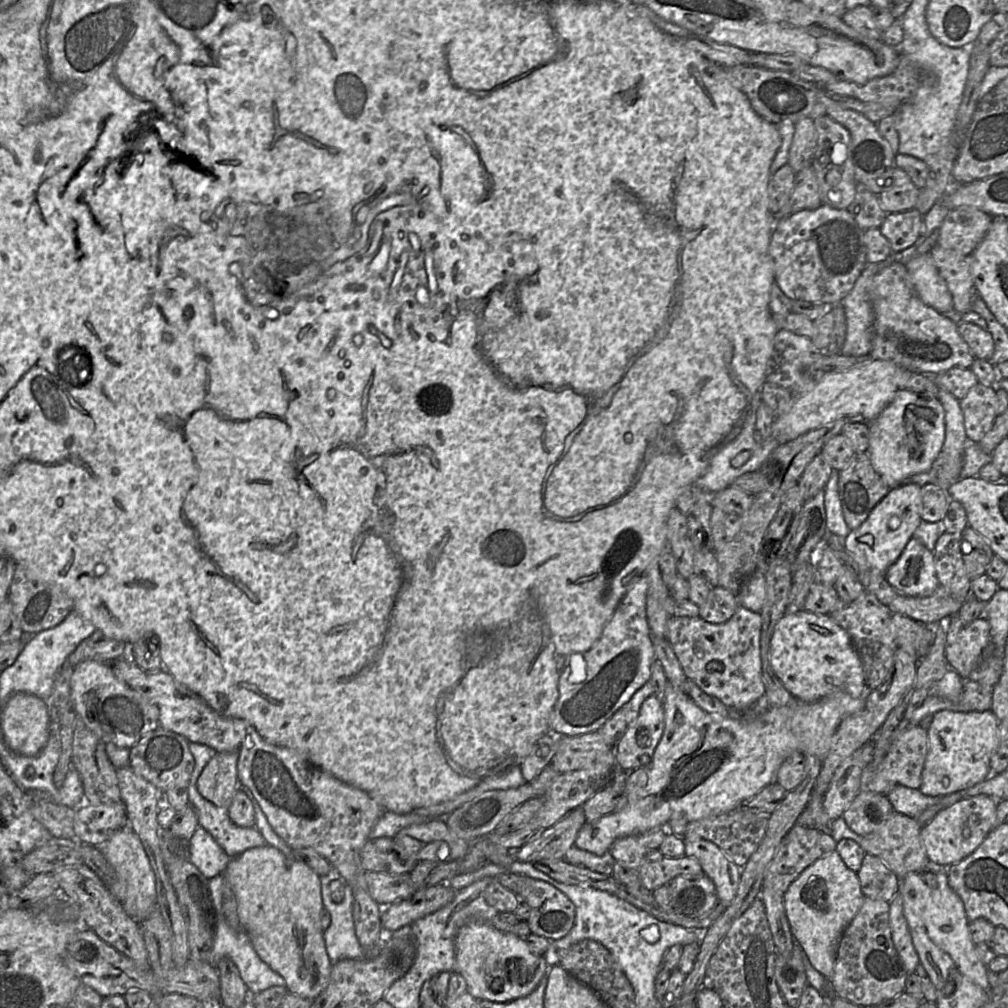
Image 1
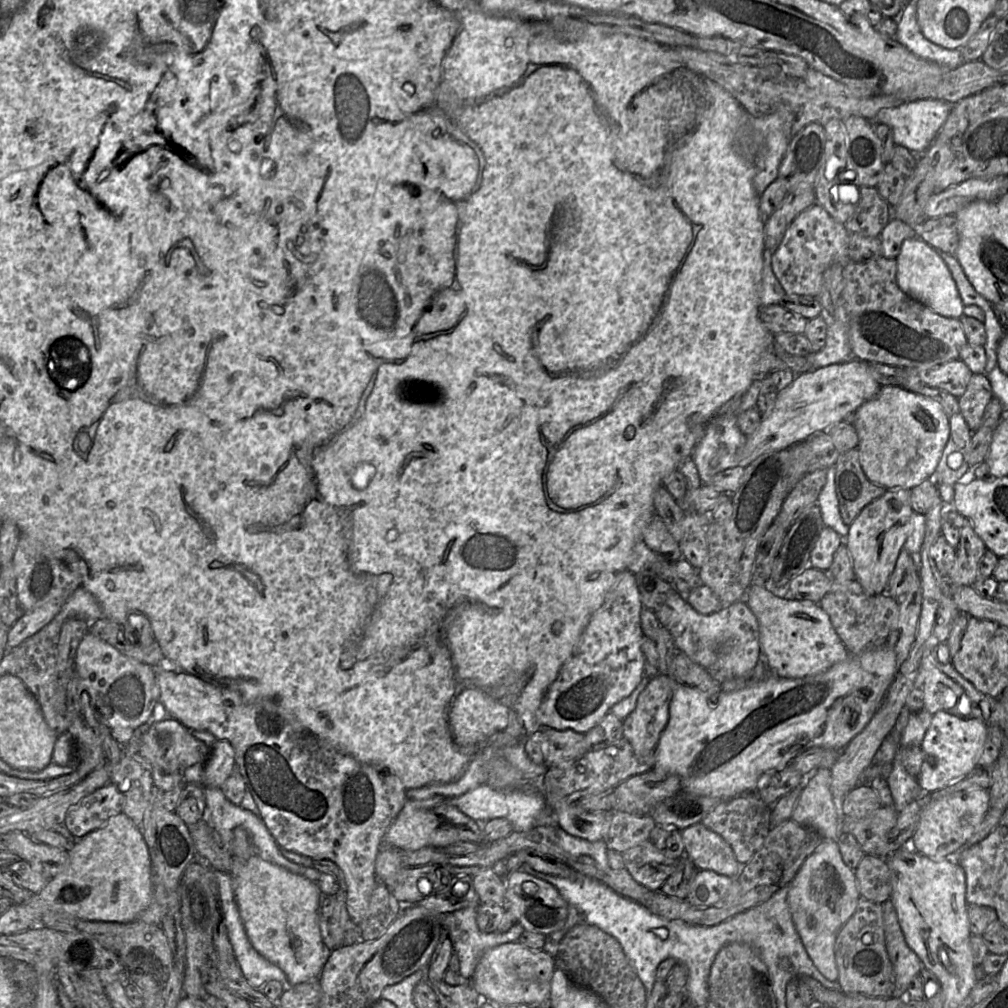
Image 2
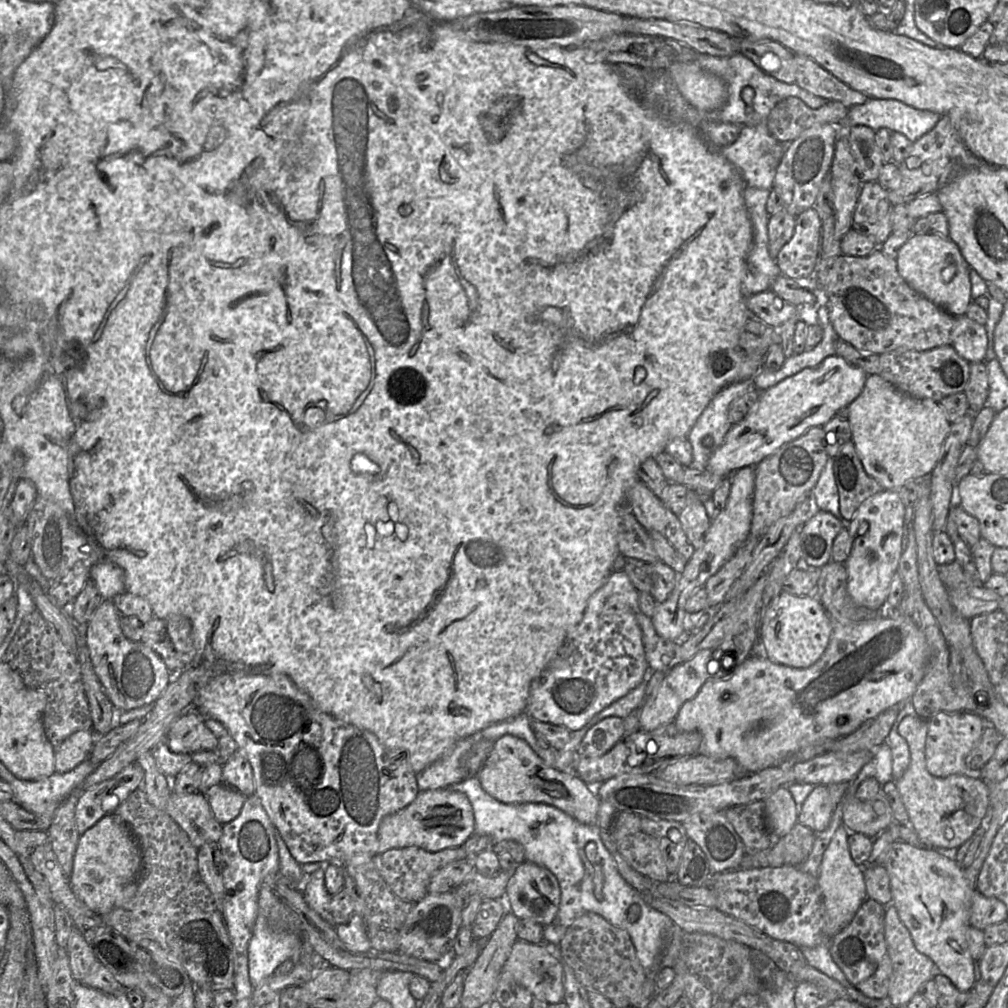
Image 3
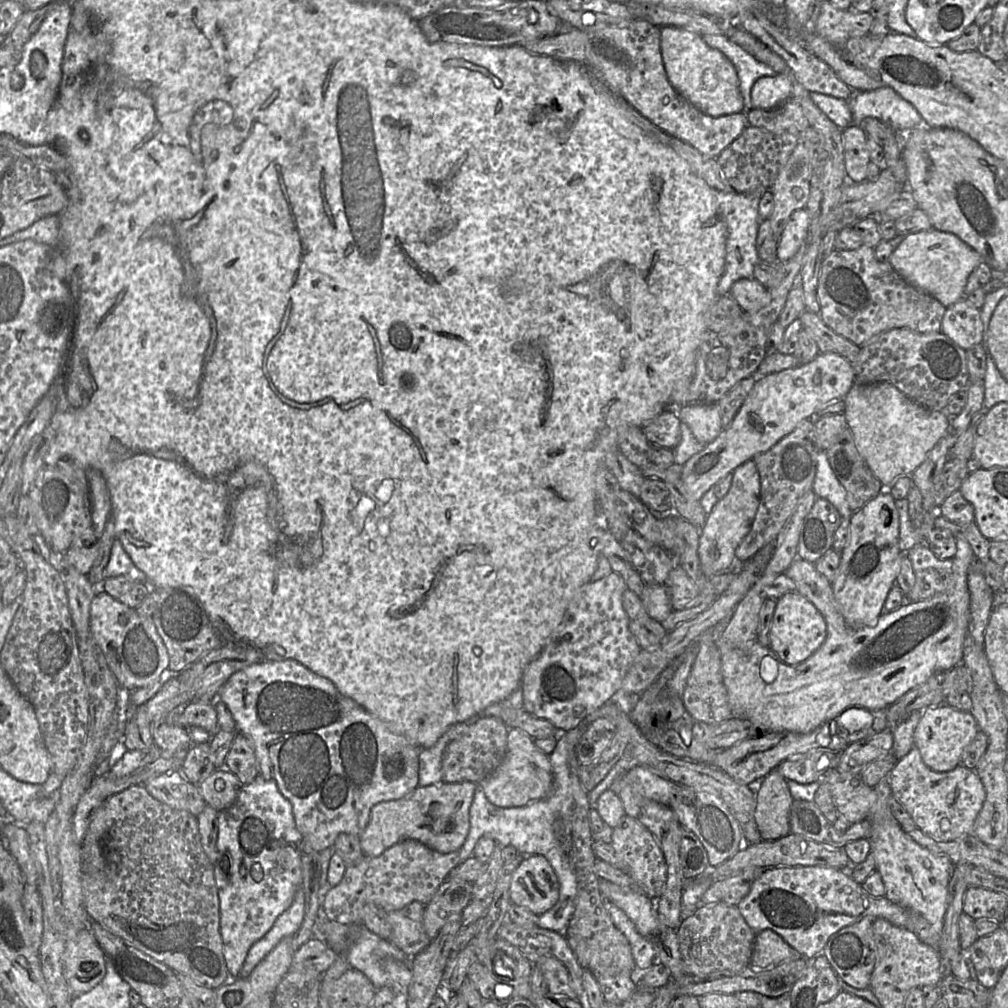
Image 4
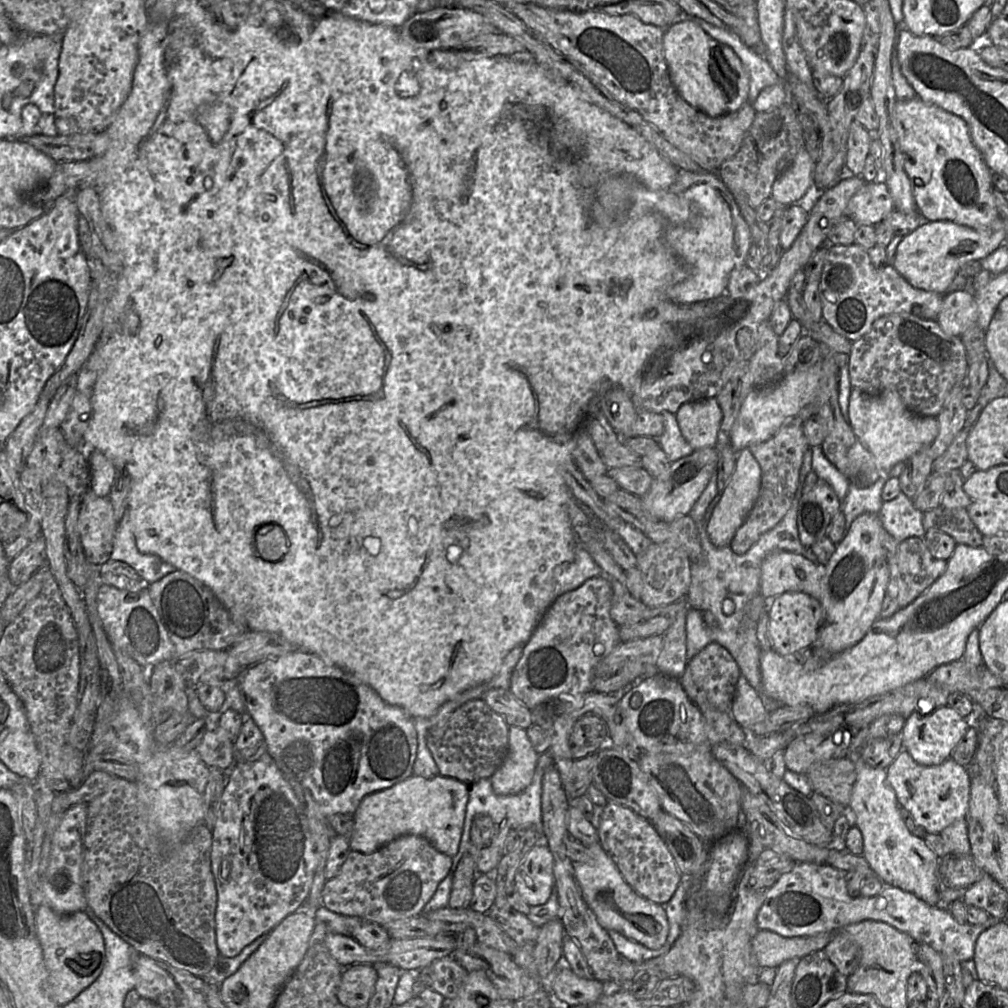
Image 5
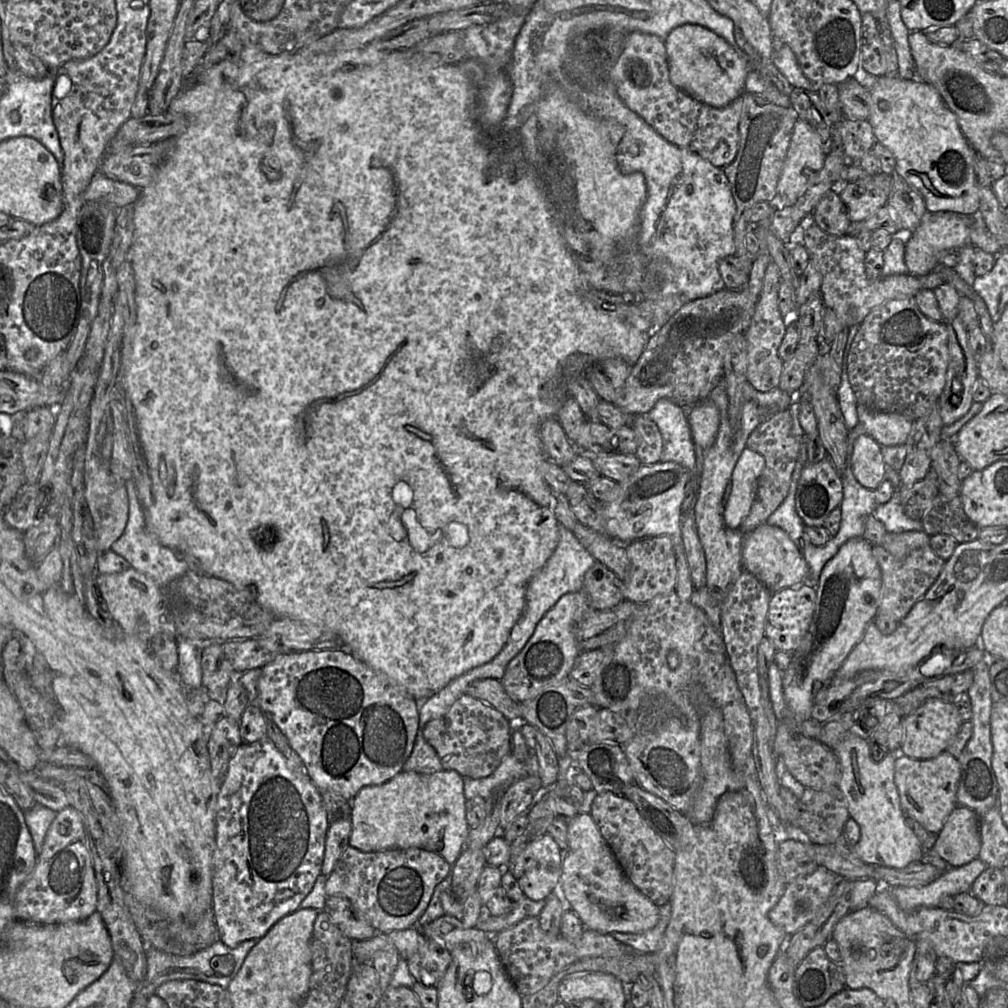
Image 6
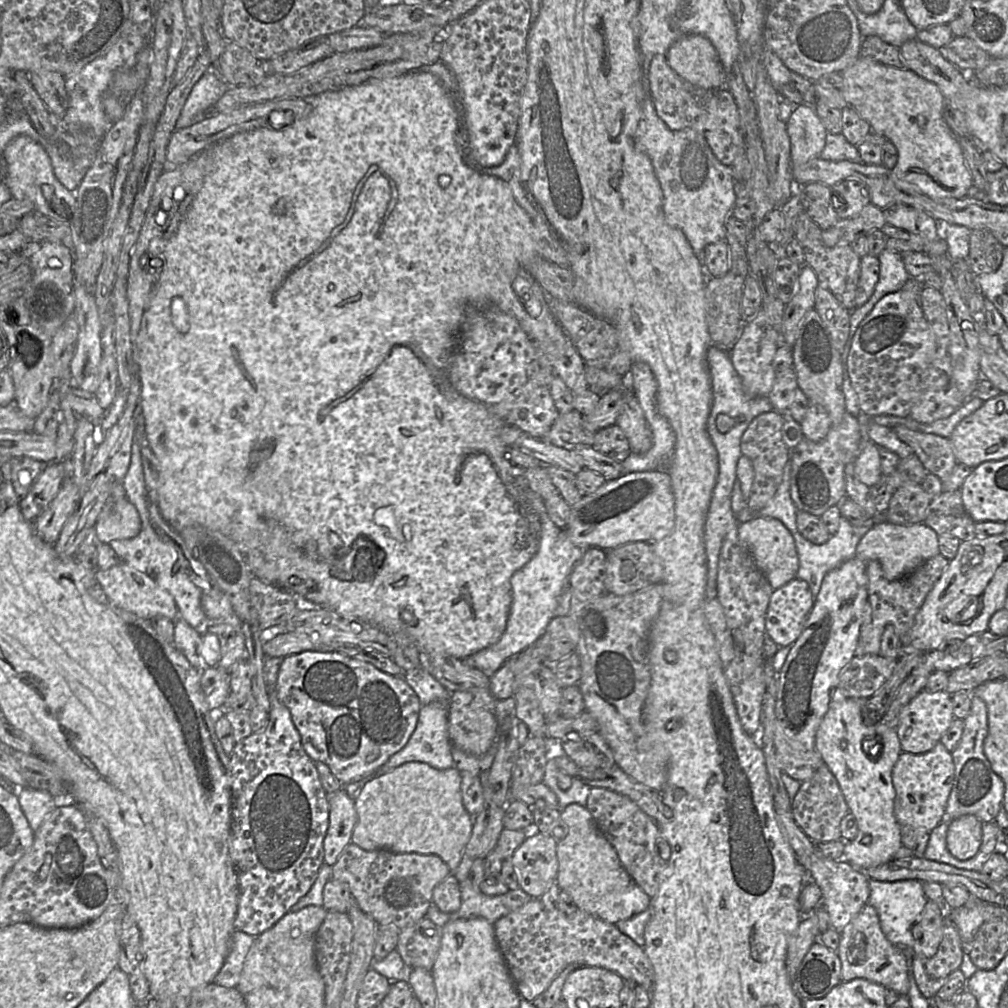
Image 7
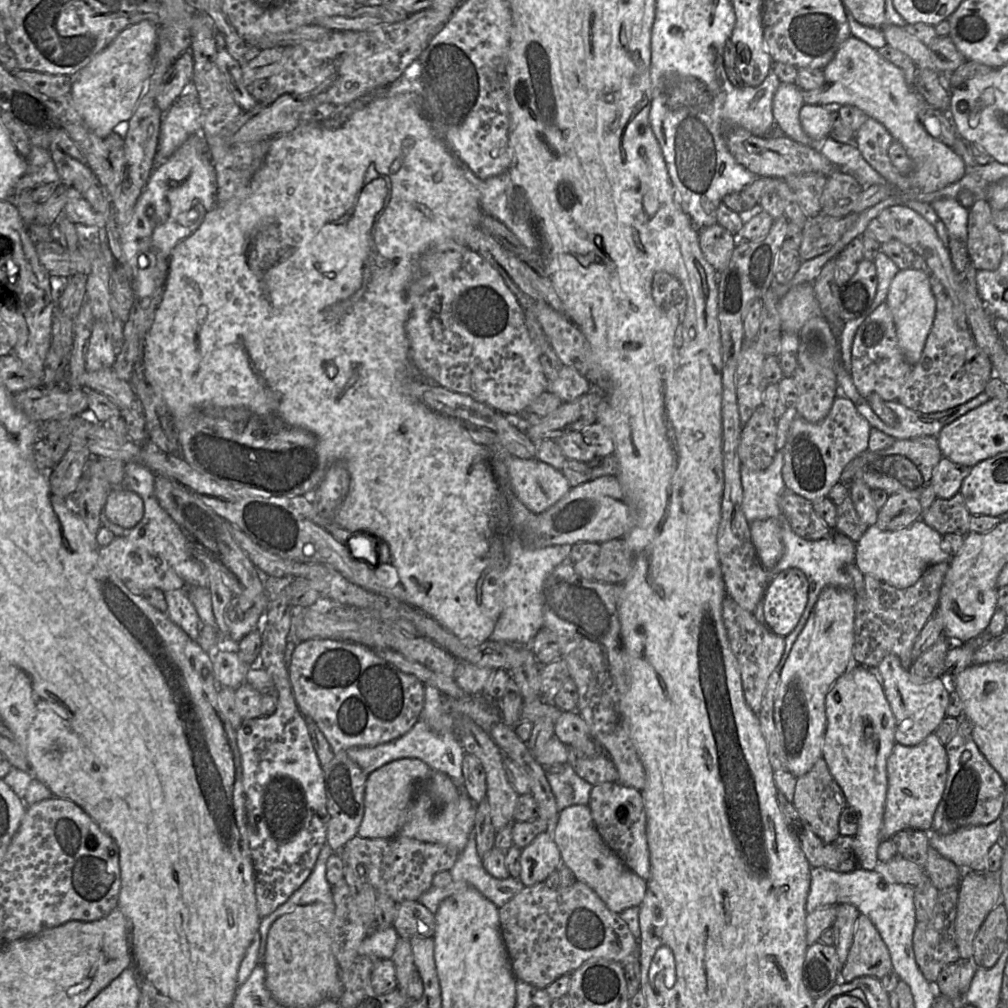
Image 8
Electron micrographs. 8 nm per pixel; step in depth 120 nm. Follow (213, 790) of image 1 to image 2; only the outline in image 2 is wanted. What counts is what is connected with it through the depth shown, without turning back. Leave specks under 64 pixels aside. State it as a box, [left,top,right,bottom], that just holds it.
[203,740,235,788]

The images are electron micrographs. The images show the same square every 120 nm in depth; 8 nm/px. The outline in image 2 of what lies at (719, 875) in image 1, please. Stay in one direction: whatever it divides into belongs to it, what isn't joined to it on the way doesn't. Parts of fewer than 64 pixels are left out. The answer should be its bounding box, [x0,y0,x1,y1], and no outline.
[681,822,741,878]

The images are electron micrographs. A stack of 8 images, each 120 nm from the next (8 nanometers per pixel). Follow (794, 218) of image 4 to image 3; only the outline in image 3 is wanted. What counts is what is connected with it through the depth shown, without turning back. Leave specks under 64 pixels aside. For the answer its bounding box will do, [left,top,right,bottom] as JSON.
[776,207,822,281]

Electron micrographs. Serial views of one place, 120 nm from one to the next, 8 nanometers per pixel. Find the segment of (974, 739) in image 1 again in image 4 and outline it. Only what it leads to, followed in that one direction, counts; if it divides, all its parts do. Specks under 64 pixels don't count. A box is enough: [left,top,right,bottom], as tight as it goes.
[913,703,978,772]

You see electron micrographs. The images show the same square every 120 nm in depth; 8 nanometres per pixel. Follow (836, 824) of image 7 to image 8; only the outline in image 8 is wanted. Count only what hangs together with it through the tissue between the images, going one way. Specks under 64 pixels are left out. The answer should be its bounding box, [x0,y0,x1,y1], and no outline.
[792,758,847,843]

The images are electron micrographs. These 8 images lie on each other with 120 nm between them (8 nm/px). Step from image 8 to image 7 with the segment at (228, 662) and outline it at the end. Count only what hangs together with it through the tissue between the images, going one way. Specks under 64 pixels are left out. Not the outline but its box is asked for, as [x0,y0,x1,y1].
[200,666,231,710]

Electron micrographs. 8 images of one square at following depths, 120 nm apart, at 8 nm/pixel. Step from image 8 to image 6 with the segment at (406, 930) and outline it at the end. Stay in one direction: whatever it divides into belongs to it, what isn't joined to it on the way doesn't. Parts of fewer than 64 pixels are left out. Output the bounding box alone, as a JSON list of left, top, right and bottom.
[406,938,451,987]

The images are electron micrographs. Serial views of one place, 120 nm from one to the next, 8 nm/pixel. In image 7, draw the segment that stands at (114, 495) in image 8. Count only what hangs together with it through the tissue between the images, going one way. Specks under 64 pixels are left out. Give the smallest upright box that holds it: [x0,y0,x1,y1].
[95,497,140,544]

